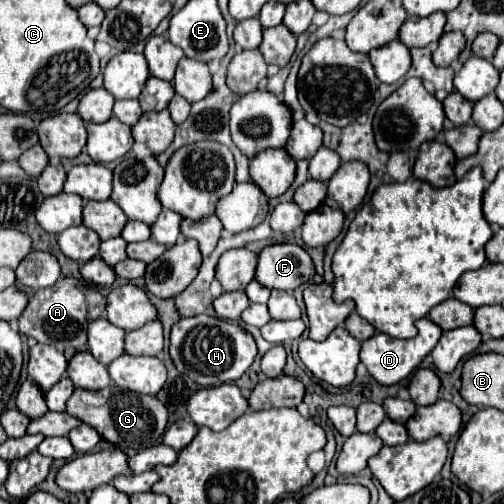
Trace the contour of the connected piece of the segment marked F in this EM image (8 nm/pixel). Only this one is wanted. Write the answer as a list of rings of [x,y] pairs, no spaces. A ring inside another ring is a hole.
[[[272,244],[258,256],[256,280],[266,288],[296,290],[314,276],[314,262],[308,252],[296,244]]]

